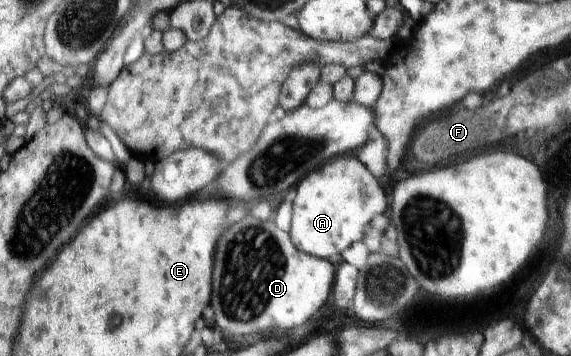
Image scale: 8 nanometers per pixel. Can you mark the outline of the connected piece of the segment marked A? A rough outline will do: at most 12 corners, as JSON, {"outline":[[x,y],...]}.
{"outline":[[355,153],[294,187],[290,240],[344,263],[390,209]]}

